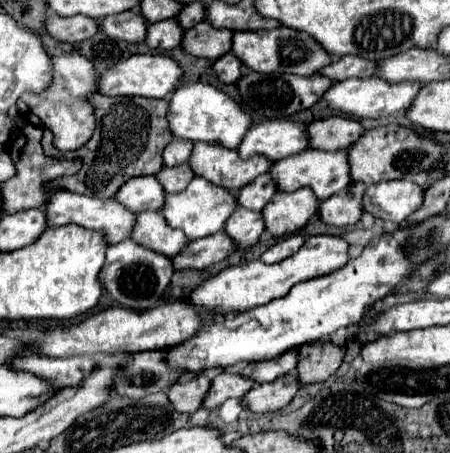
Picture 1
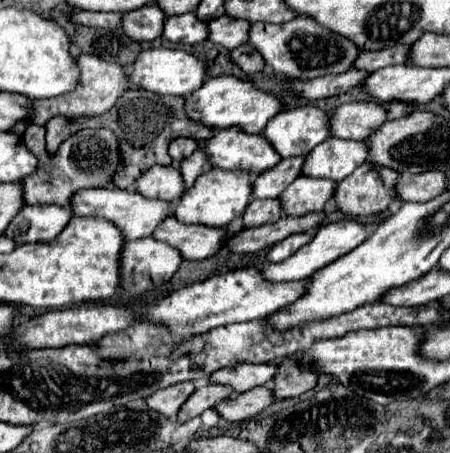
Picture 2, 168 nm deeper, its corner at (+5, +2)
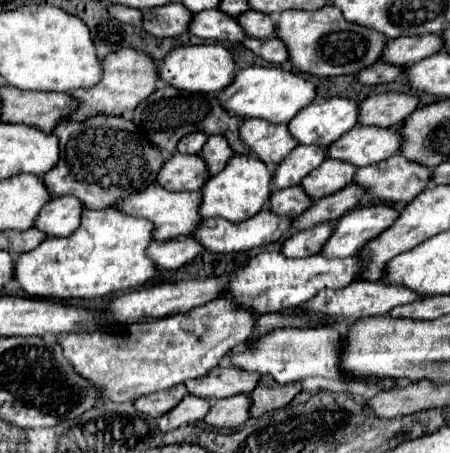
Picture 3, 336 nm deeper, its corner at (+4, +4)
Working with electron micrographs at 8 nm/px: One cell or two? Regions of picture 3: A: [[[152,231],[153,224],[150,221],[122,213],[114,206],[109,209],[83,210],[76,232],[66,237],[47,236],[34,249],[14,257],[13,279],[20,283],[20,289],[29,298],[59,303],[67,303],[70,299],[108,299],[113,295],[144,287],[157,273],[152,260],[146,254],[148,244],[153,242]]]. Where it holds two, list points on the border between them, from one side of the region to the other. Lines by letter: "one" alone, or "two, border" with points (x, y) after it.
A: one

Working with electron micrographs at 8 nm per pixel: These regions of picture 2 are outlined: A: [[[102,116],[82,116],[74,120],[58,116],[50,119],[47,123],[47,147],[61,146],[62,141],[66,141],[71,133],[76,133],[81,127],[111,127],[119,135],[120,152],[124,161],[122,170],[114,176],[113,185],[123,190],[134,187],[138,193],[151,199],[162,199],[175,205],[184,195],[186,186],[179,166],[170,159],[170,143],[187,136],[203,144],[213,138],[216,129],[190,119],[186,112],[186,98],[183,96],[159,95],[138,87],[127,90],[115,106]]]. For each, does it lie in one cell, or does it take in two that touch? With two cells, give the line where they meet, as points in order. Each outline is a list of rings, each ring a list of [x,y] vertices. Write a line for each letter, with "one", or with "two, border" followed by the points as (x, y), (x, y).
A: two, border (173, 163), (166, 165), (154, 164), (149, 167), (135, 180), (134, 187)

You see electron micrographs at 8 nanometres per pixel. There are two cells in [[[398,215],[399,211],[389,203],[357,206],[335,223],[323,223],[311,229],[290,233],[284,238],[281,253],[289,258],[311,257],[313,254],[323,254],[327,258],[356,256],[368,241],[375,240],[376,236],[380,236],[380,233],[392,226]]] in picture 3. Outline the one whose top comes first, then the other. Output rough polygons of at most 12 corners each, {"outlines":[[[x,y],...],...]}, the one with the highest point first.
{"outlines":[[[389,203],[357,206],[335,222],[320,248],[356,256],[394,224]],[[323,223],[292,232],[284,238],[281,253],[289,258],[319,254],[334,232]]]}

